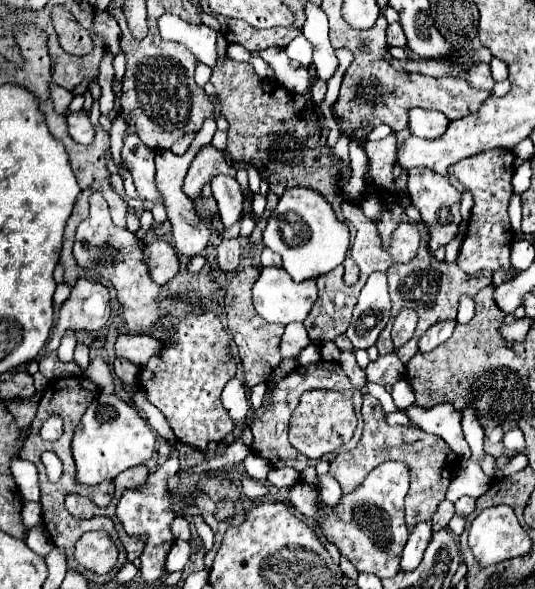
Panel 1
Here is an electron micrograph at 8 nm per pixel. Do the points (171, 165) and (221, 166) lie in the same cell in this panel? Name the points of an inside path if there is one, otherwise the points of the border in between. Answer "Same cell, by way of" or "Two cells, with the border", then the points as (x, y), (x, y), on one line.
Two cells, with the border (196, 201), (192, 201), (183, 192), (185, 176), (197, 152), (204, 145), (211, 143)

